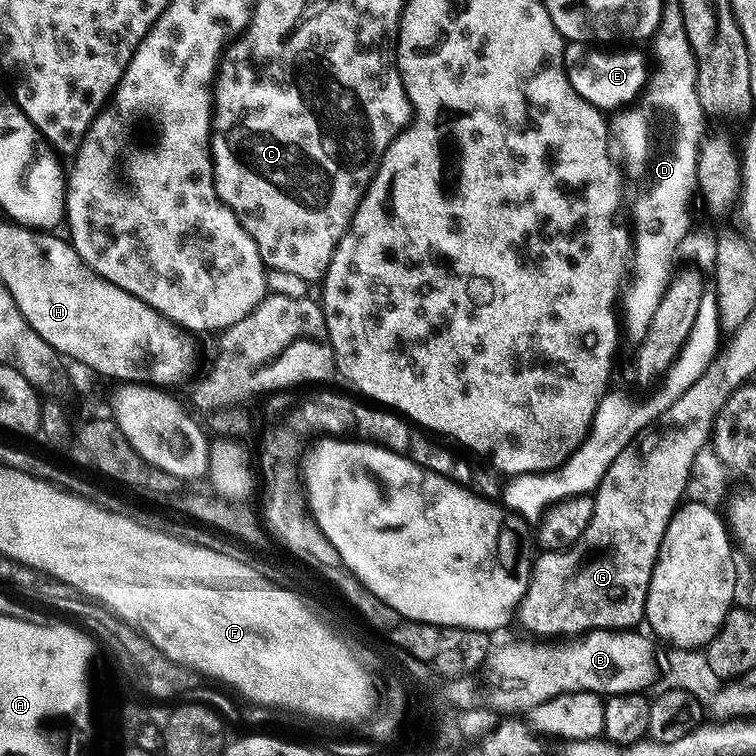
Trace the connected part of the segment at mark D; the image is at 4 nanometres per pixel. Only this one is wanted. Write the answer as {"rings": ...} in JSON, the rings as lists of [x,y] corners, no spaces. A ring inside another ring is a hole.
{"rings":[[[670,2],[663,5],[663,12],[660,18],[660,25],[656,28],[656,35],[650,41],[652,47],[652,56],[656,59],[656,68],[654,64],[654,75],[648,80],[646,87],[640,93],[638,99],[631,106],[625,107],[623,111],[615,117],[614,128],[620,131],[620,144],[624,147],[624,164],[622,160],[622,172],[628,180],[632,183],[632,228],[630,227],[630,240],[634,247],[630,252],[630,279],[627,281],[626,287],[622,292],[622,332],[625,337],[636,340],[635,342],[643,341],[647,331],[650,330],[650,322],[654,318],[654,312],[658,310],[658,302],[662,302],[664,292],[668,288],[668,284],[674,275],[674,267],[672,263],[678,260],[678,253],[680,250],[680,243],[686,238],[688,232],[693,227],[692,223],[692,199],[695,201],[698,196],[698,189],[696,187],[696,175],[698,174],[698,158],[700,154],[701,145],[706,139],[704,133],[704,123],[706,117],[702,106],[698,102],[698,94],[696,93],[696,59],[694,58],[694,50],[690,46],[690,38],[686,38],[686,30],[682,22],[682,14],[680,13],[679,3]]]}

